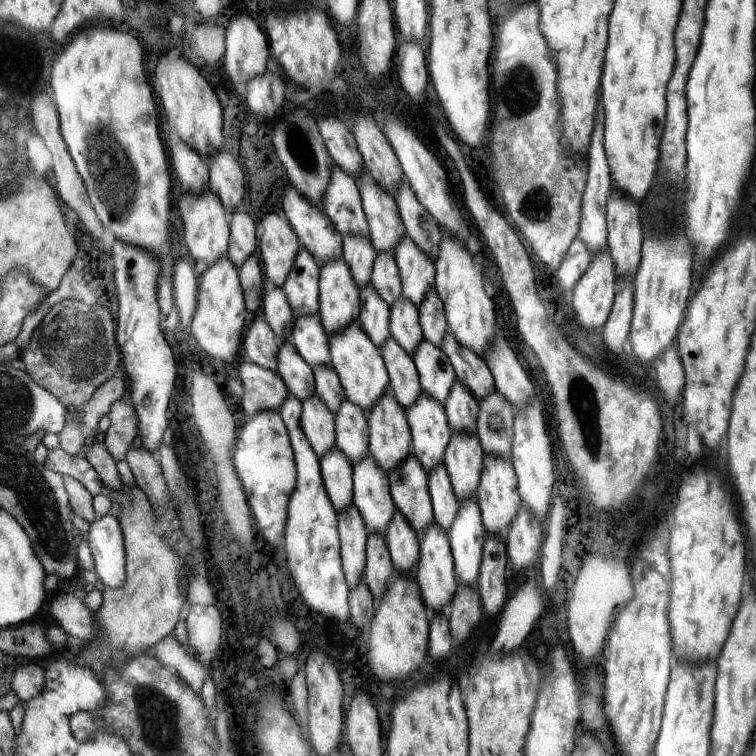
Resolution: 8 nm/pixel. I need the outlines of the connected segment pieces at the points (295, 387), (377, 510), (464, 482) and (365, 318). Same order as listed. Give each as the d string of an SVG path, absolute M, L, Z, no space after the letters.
M291 341L279 342L277 373L283 378L288 390L300 402L316 394L313 370L299 355Z
M370 454L353 468L353 505L360 511L365 527L385 535L397 510L389 489L387 474Z
M451 432L443 463L460 503L477 498L484 457L476 435Z
M369 283L368 286L359 289L361 296L361 311L358 321L368 338L377 346L378 350L391 337L389 325L389 306L378 296L378 293Z

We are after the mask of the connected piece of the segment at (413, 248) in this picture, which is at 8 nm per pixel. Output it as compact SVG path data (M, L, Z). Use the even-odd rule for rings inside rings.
M408 236L393 252L401 278L402 297L418 309L426 295L435 288L435 264L414 244Z

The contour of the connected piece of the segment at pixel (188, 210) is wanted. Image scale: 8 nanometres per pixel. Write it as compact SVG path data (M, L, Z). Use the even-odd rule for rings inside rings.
M182 191L178 211L184 223L184 234L186 234L186 244L192 258L196 261L204 260L211 267L222 257L227 256L229 247L229 218L228 212L222 206L220 199L211 191L201 195L192 195Z

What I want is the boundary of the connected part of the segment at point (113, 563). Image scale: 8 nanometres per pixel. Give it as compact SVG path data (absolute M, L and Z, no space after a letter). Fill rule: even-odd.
M107 514L90 525L88 540L99 582L102 582L107 590L122 588L127 574L121 524L116 517Z

